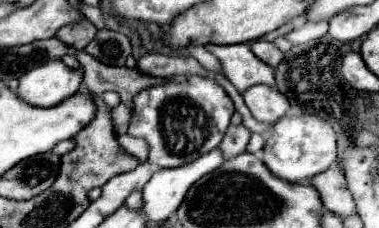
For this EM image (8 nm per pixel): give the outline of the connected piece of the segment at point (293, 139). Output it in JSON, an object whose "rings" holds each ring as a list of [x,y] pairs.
{"rings":[[[317,115],[283,117],[273,125],[273,133],[263,147],[263,163],[269,171],[285,181],[303,183],[313,175],[329,169],[337,161],[337,137],[333,127]]]}

